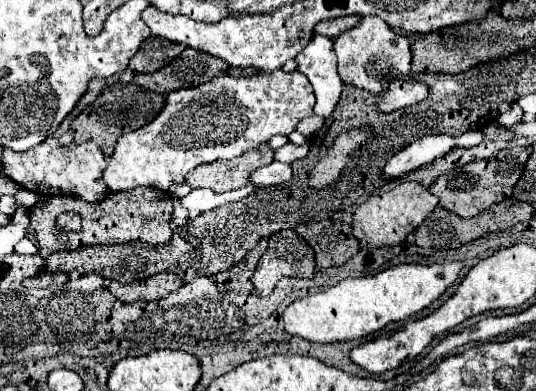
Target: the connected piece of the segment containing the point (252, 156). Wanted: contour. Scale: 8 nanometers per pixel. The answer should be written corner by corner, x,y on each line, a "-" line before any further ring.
268,144
258,146
234,160
216,160
202,164
186,174
186,184
190,188
210,188
216,194
236,190
248,184
250,174
260,166
266,166
274,160
274,152

